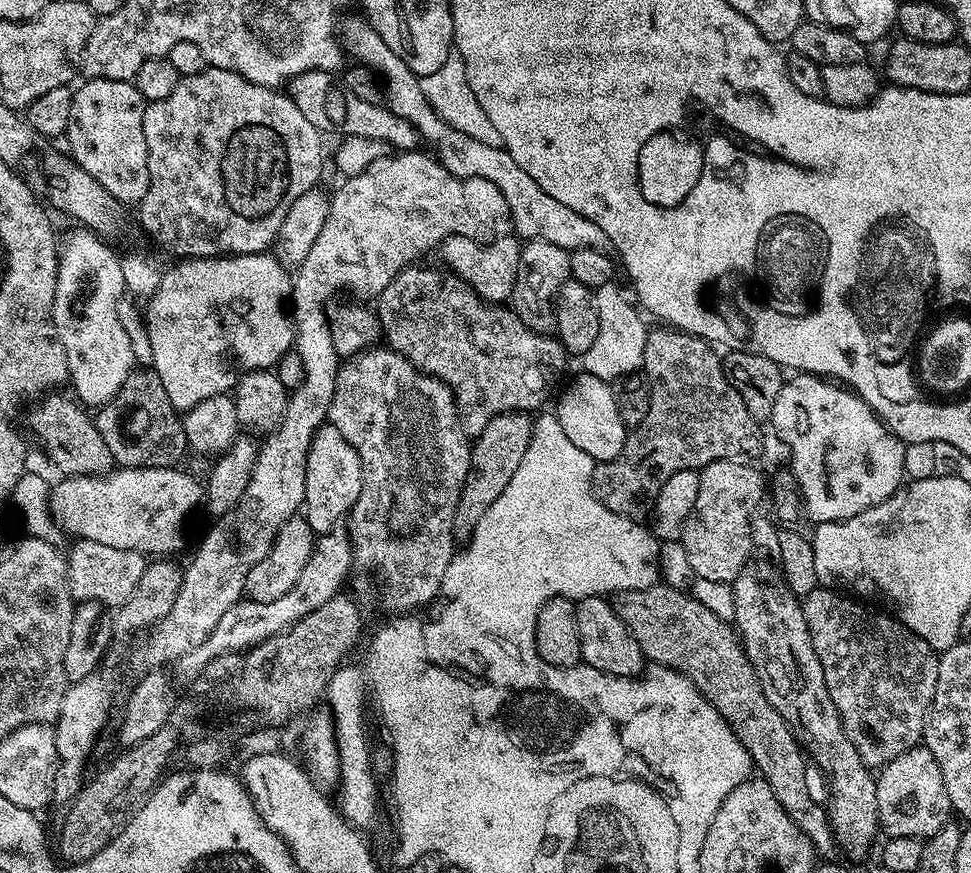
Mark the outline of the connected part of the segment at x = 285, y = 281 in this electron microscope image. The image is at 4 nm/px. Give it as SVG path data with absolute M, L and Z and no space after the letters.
M251 252L245 256L184 258L169 272L161 274L148 300L146 317L152 351L150 368L162 382L166 398L178 410L198 406L206 398L231 393L238 379L236 368L244 372L257 372L259 368L272 370L286 353L293 351L296 329L289 308L293 277L273 256L268 252Z

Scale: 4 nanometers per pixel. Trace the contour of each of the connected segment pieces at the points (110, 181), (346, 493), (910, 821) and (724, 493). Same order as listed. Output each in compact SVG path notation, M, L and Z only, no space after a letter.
M101 76L85 79L85 84L73 91L74 106L70 106L70 126L66 133L67 151L98 186L107 190L121 205L139 205L150 186L150 170L146 154L146 134L142 134L142 114L146 101L131 80L107 80Z
M326 422L314 434L306 458L306 490L302 505L304 521L314 534L337 531L339 524L336 523L339 520L341 523L352 511L354 502L358 502L358 494L362 494L362 462L354 446L338 434L331 422Z
M917 746L898 754L876 776L878 790L878 814L880 827L885 837L934 835L942 826L949 823L953 815L952 803L946 794L942 770L931 750Z
M719 460L699 469L698 498L694 502L694 510L690 510L690 518L686 518L682 533L685 558L691 568L691 575L696 580L709 580L728 586L740 577L749 563L748 555L753 555L754 552L750 522L752 515L761 507L760 499L763 496L765 499L766 496L766 476L763 476L756 466L755 463L743 460Z

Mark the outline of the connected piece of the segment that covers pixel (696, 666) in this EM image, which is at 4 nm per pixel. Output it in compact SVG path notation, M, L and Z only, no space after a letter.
M668 582L656 583L648 589L619 592L611 597L610 603L618 618L622 618L626 630L634 634L634 642L638 642L645 661L652 663L653 660L653 665L681 672L720 711L724 721L732 727L732 733L740 740L740 745L752 755L755 771L770 786L770 790L774 790L774 796L778 798L778 802L782 802L782 810L786 810L786 814L794 818L796 825L816 847L817 853L824 854L834 848L832 825L827 811L821 805L820 808L816 805L816 800L808 789L808 772L804 769L805 753L796 740L796 735L788 729L782 714L778 714L778 710L774 710L770 702L766 702L766 694L762 694L762 686L758 682L754 666L748 661L744 645L733 625L700 604L694 595L673 587Z

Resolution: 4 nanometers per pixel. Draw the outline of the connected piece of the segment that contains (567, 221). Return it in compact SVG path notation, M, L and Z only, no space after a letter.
M363 19L346 20L342 24L342 46L351 57L357 56L360 59L357 61L363 67L371 68L380 77L386 89L387 107L391 108L394 114L398 114L398 118L406 118L406 122L413 124L425 145L436 144L435 155L440 165L450 170L450 174L465 178L477 176L494 182L494 186L502 190L506 198L506 206L510 206L512 227L521 241L541 240L567 250L593 248L602 252L609 247L606 234L602 234L602 230L594 226L594 222L570 210L570 206L558 202L558 198L550 198L550 194L546 194L546 190L542 190L542 186L538 186L538 182L534 182L534 178L530 178L530 174L526 174L526 170L522 170L522 166L518 166L518 162L510 158L505 148L486 146L486 142L478 142L450 127L433 110L430 102L426 102L422 94L420 76L412 72L410 66L406 66L406 62L402 62L402 58L398 58L398 54L394 54L390 46L386 46L386 42L382 42L382 38L371 28L371 25Z

